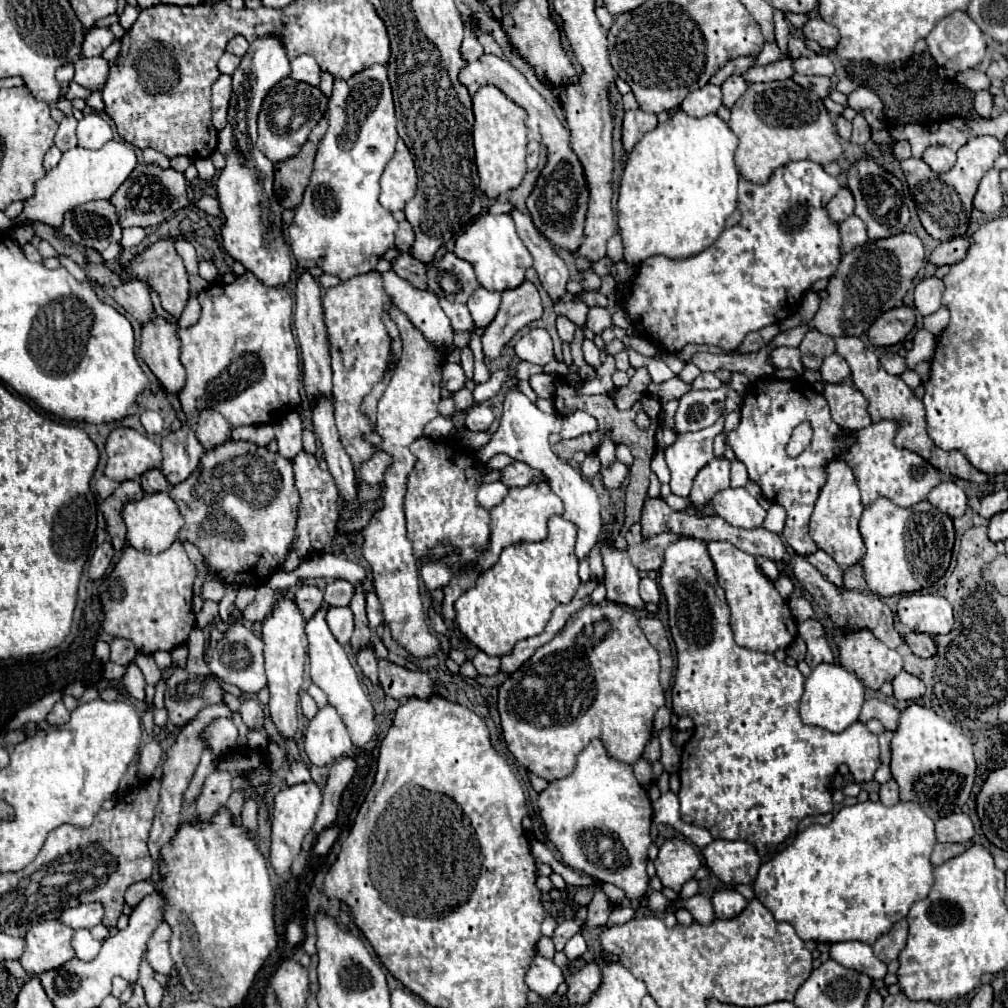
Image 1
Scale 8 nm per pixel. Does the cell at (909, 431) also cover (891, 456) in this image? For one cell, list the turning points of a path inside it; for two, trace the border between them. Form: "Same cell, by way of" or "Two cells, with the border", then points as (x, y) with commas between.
Two cells, with the border (872, 423), (880, 422), (883, 419), (897, 420), (899, 422), (899, 430), (894, 444), (898, 448), (916, 452), (918, 456), (930, 462), (933, 466)

